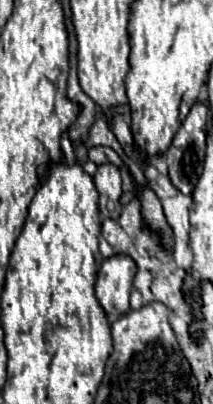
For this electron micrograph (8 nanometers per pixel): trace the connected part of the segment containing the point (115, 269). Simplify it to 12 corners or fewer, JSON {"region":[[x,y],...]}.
{"region":[[102,262],[96,298],[106,314],[130,310],[136,262]]}

